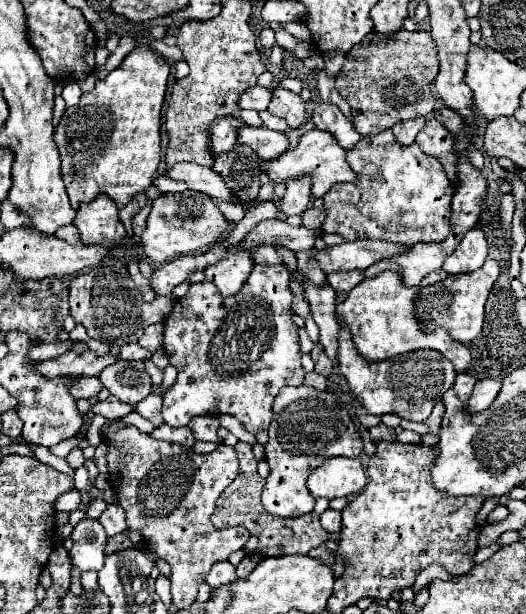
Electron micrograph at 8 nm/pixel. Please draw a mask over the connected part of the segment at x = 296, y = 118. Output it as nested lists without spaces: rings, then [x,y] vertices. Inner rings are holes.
[[[275,87],[273,89],[273,99],[269,103],[269,111],[277,117],[287,119],[289,127],[301,127],[307,121],[307,113],[305,113],[305,101],[301,99],[301,95],[287,91],[283,87]]]

